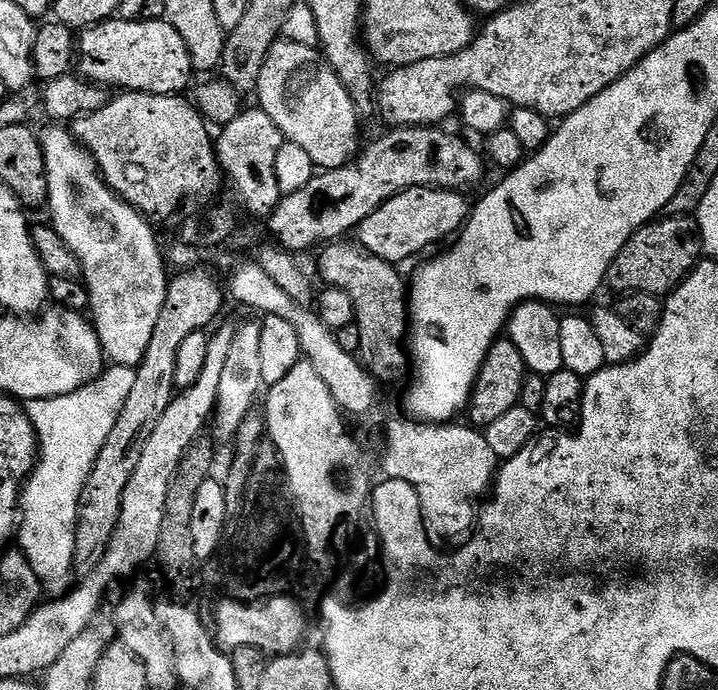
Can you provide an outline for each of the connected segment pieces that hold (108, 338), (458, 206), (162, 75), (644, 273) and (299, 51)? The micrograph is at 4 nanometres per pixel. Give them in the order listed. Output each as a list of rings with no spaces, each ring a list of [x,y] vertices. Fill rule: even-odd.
[[[48,127],[52,128],[41,131],[39,138],[44,155],[44,173],[48,179],[46,208],[52,211],[50,227],[62,238],[62,242],[66,242],[80,264],[82,283],[88,290],[90,319],[104,347],[105,357],[115,366],[136,369],[150,346],[150,338],[154,338],[154,326],[158,326],[158,314],[162,314],[162,306],[166,302],[170,268],[165,253],[162,248],[160,252],[149,217],[125,202],[104,180],[92,153],[69,129],[68,132],[64,129],[67,127]]]
[[[411,188],[405,192],[400,192],[394,198],[390,198],[370,218],[366,218],[360,223],[358,229],[359,247],[368,252],[371,256],[382,258],[387,264],[397,266],[403,265],[403,260],[408,260],[411,256],[416,256],[419,252],[427,250],[431,244],[436,244],[439,240],[444,240],[447,236],[455,237],[468,223],[470,215],[470,200],[463,191],[454,188]]]
[[[113,18],[102,24],[93,24],[85,28],[78,36],[78,72],[84,79],[99,84],[109,90],[127,90],[129,92],[149,92],[159,96],[174,96],[187,93],[188,83],[194,77],[190,50],[178,30],[167,19],[150,22],[130,22]]]
[[[668,216],[643,224],[618,250],[608,271],[607,283],[633,284],[633,289],[668,294],[696,267],[702,256],[700,225],[692,216]]]
[[[281,38],[272,47],[270,54],[266,54],[266,66],[262,66],[262,74],[258,78],[258,86],[254,93],[255,99],[260,99],[259,111],[266,113],[270,122],[278,126],[287,143],[302,146],[302,150],[310,154],[312,163],[320,170],[341,168],[343,164],[355,160],[362,148],[360,116],[356,113],[357,101],[352,99],[342,81],[333,79],[333,76],[328,61],[324,59],[319,47],[302,46],[302,42]],[[328,79],[332,83],[332,100],[318,100],[330,90]]]

